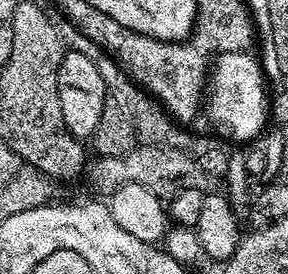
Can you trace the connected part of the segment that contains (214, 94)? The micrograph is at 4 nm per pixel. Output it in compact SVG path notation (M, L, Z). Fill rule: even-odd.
M226 52L215 58L206 93L206 111L213 129L236 145L252 140L268 119L267 78L263 64L253 52Z

